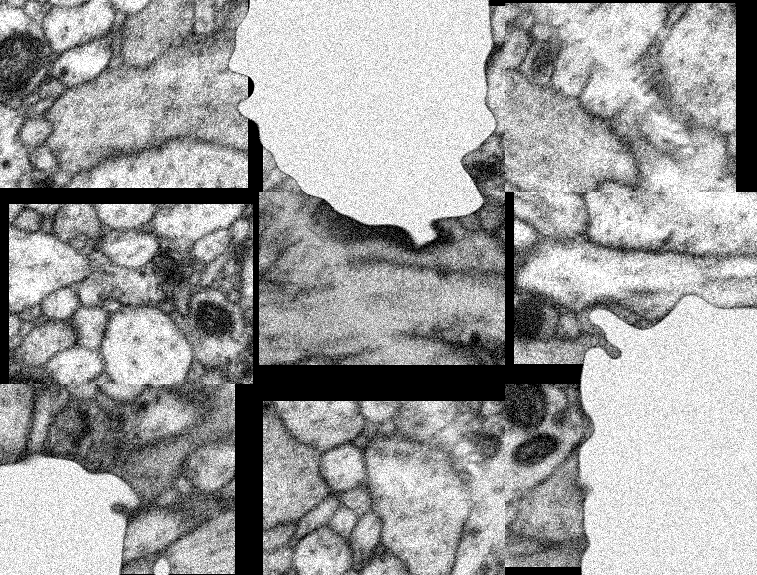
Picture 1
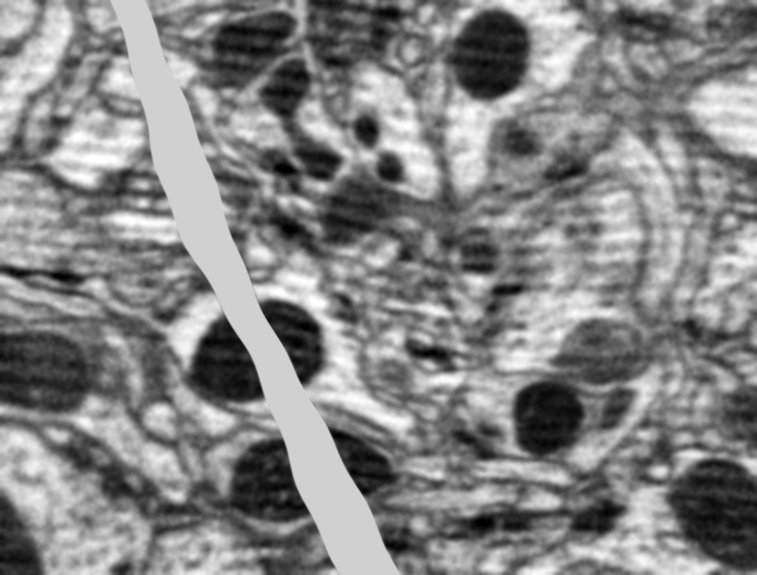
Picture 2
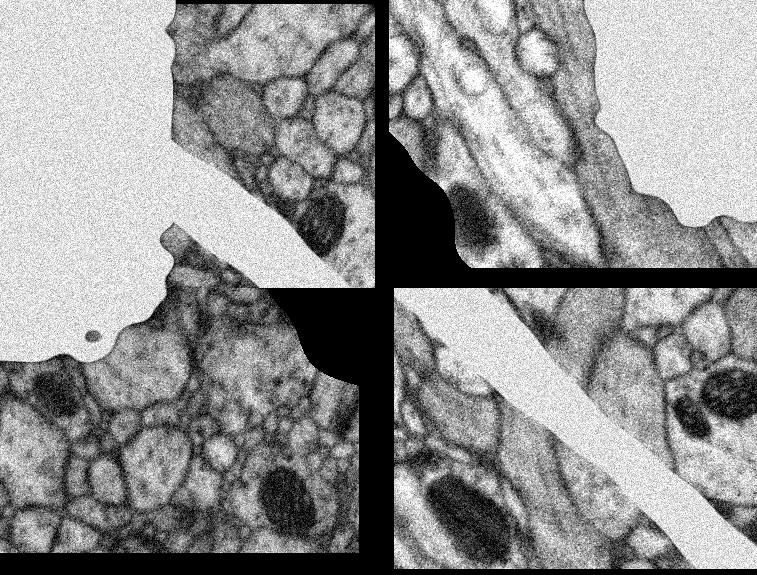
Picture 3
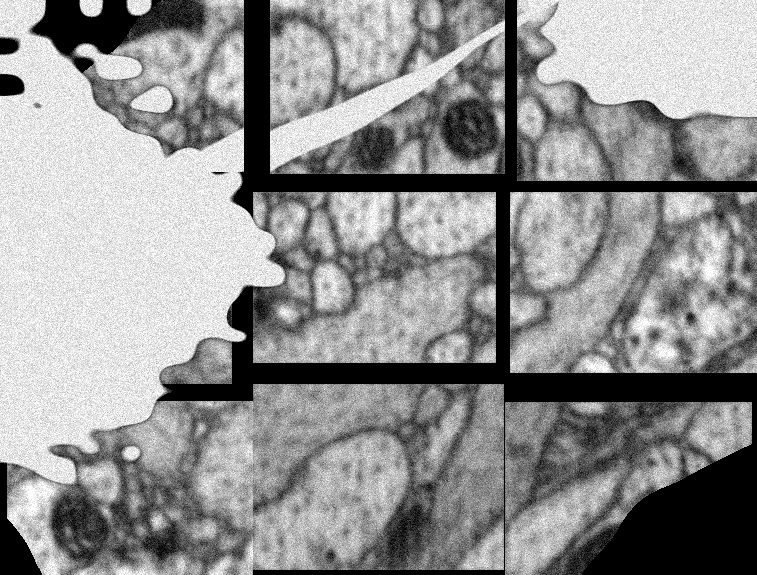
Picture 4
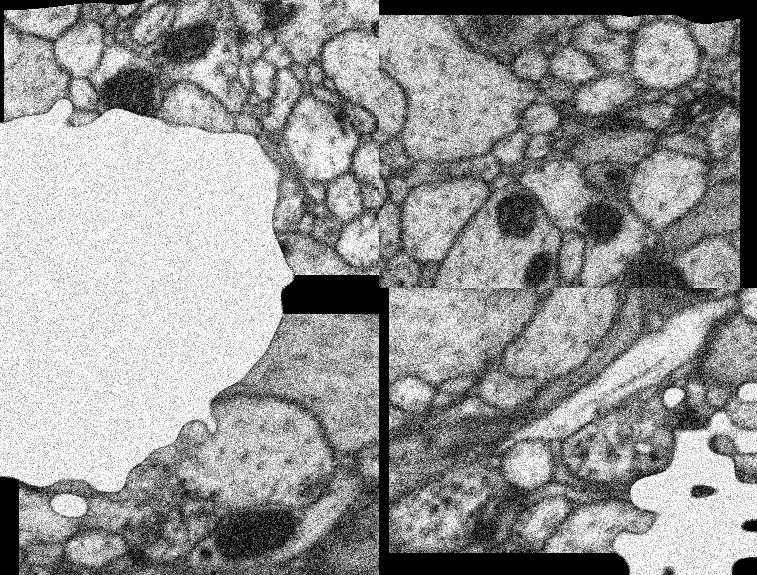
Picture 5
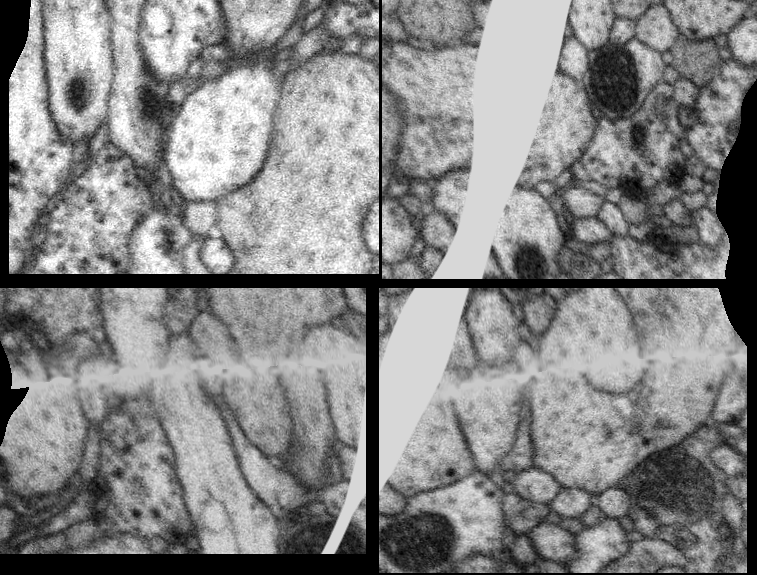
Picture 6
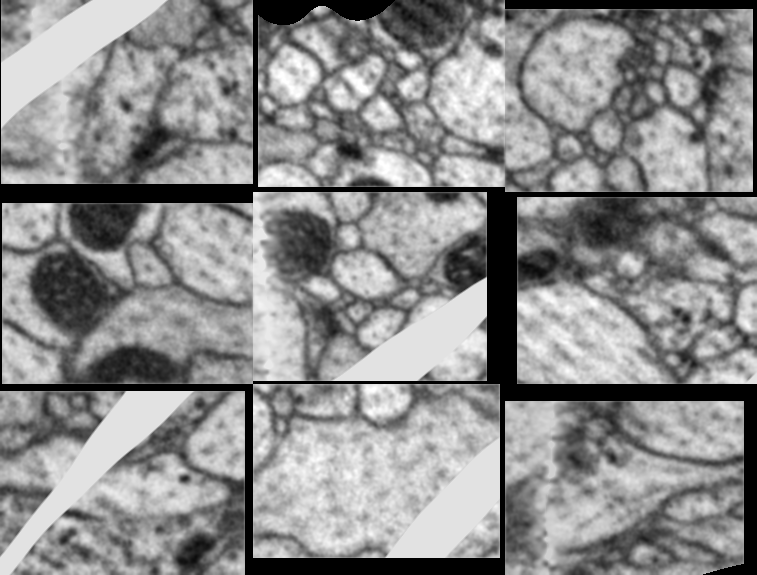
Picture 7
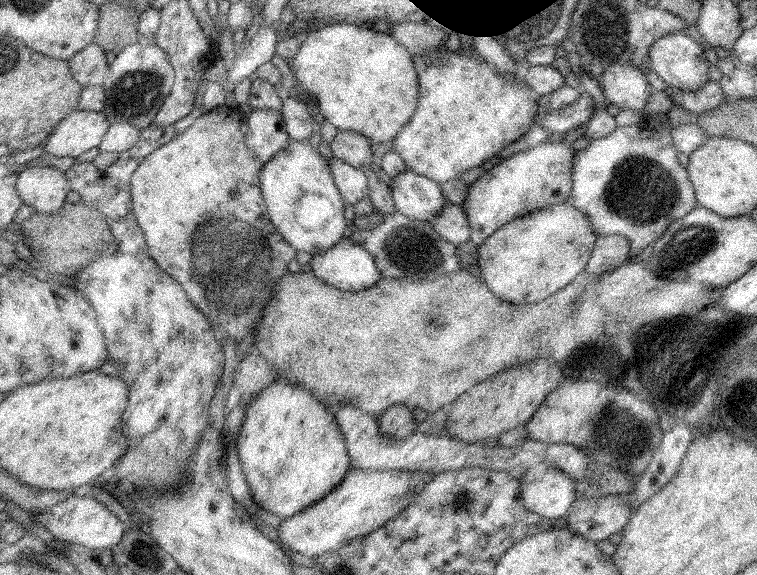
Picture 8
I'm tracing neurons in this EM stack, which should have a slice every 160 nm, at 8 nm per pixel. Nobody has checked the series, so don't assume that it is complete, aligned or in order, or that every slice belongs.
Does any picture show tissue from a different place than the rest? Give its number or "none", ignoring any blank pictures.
2

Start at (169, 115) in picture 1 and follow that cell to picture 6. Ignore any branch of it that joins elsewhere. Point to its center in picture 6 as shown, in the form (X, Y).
(338, 135)

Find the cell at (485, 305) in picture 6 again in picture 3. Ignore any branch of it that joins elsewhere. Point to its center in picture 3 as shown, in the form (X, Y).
(106, 485)

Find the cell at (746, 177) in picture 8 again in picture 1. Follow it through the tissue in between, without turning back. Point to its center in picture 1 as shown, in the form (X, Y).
(144, 354)

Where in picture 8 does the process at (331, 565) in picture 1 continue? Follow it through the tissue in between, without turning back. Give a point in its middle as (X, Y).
(81, 133)

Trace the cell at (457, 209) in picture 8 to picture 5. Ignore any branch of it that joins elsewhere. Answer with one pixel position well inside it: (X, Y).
(383, 229)

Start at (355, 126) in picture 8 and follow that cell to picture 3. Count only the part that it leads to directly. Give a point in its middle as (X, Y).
(136, 353)

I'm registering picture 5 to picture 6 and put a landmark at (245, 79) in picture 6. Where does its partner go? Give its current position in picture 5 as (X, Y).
(224, 450)

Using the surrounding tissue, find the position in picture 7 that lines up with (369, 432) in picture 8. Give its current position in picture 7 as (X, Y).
(159, 439)

